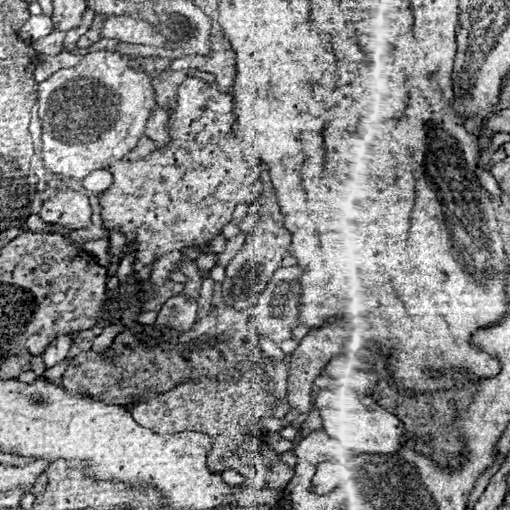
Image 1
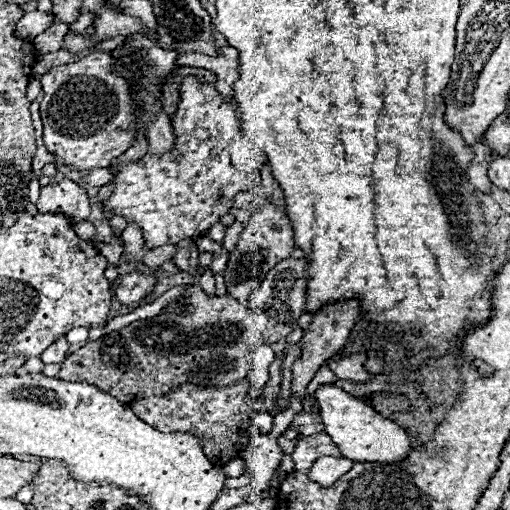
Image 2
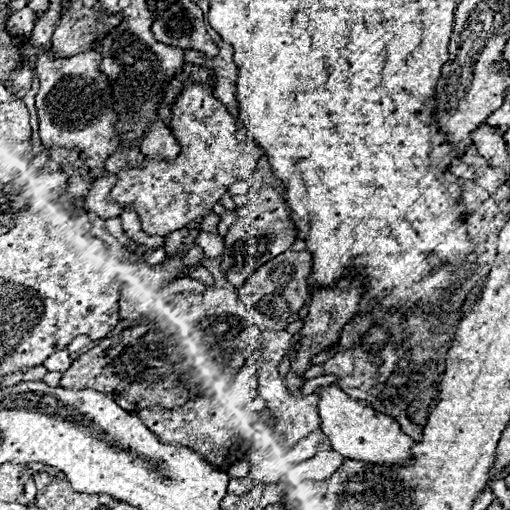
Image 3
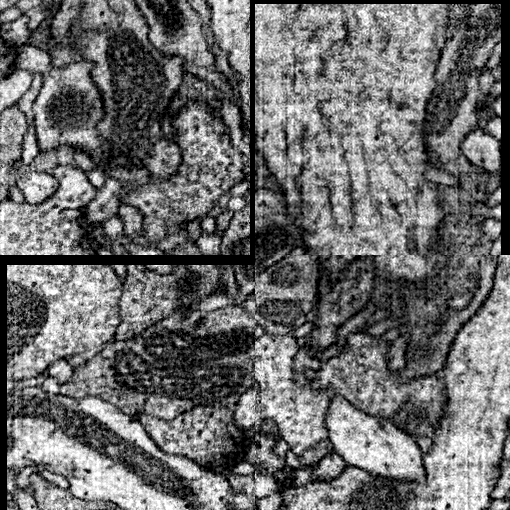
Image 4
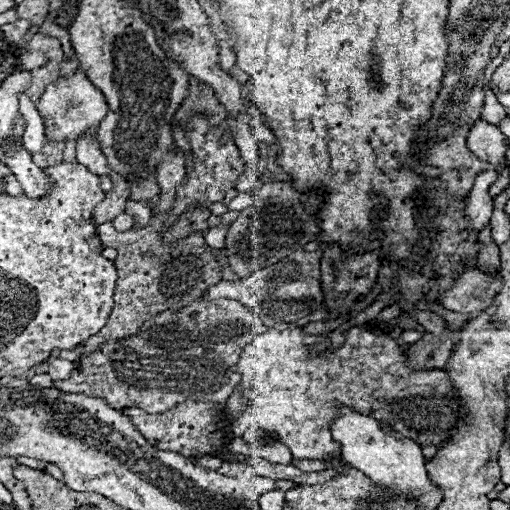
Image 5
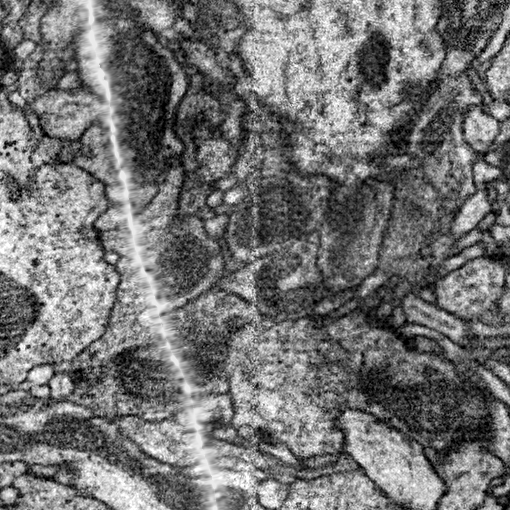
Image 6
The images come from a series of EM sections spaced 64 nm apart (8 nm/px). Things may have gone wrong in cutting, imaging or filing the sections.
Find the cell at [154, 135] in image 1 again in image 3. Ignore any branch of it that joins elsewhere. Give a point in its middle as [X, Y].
[159, 144]

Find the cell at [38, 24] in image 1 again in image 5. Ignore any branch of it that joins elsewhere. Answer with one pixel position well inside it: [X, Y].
[14, 33]

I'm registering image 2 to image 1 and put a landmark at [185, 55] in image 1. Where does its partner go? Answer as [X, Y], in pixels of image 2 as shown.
[186, 50]

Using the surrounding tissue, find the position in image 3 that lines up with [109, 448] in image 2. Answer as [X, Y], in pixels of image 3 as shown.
[114, 454]

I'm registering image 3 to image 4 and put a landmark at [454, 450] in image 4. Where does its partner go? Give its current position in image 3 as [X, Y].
[450, 444]

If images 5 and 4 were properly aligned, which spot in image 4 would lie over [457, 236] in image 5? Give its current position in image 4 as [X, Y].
[448, 240]

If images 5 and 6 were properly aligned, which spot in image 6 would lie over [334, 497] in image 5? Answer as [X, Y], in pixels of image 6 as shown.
[333, 490]

